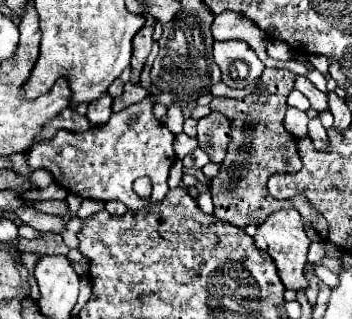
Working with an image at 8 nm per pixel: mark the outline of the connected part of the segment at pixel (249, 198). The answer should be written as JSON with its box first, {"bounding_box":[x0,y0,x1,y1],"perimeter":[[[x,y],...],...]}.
{"bounding_box":[209,68,327,242],"perimeter":[[[265,68],[255,92],[247,98],[213,98],[209,108],[225,114],[233,126],[233,138],[219,174],[211,180],[213,204],[219,220],[245,228],[247,224],[261,224],[271,212],[283,208],[295,208],[303,216],[303,224],[311,242],[327,242],[327,220],[305,200],[295,196],[291,200],[275,200],[267,192],[267,180],[275,173],[296,173],[301,170],[301,158],[297,154],[295,136],[283,128],[283,116],[287,108],[287,96],[293,90],[295,74],[287,68]]]}

